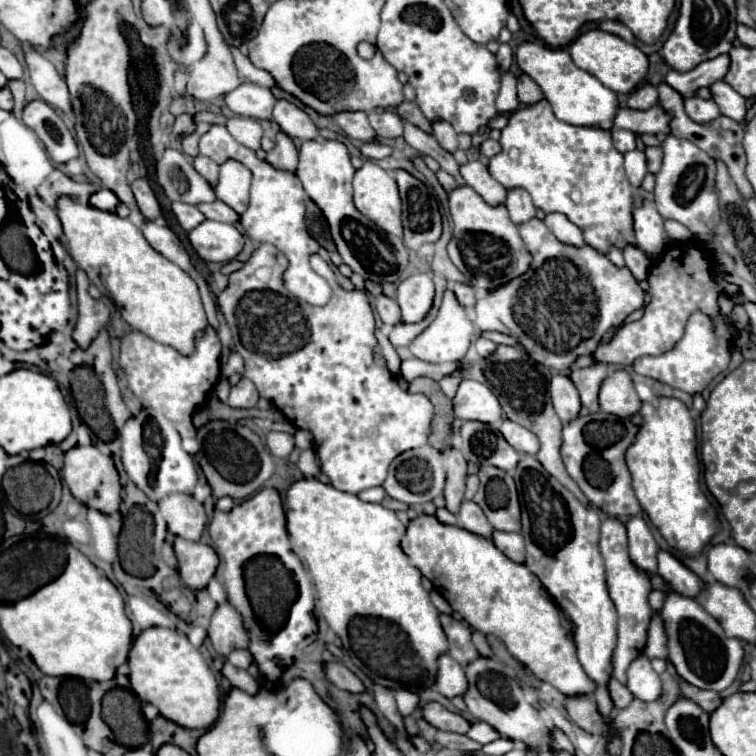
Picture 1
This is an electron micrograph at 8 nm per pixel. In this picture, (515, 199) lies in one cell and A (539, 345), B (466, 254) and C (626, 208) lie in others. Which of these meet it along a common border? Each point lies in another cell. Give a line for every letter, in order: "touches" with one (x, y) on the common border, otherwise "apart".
A: touches (526, 221)
B: touches (510, 216)
C: touches (527, 194)

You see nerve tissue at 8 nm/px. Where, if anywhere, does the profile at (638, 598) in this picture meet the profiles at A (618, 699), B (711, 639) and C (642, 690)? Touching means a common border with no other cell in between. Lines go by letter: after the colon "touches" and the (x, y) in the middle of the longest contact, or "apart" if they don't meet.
A: touches (618, 679)
B: touches (650, 582)
C: touches (629, 665)

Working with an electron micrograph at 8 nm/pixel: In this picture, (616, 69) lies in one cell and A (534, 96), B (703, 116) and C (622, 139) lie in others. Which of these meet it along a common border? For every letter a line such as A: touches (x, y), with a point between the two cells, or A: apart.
A: apart
B: apart
C: apart

